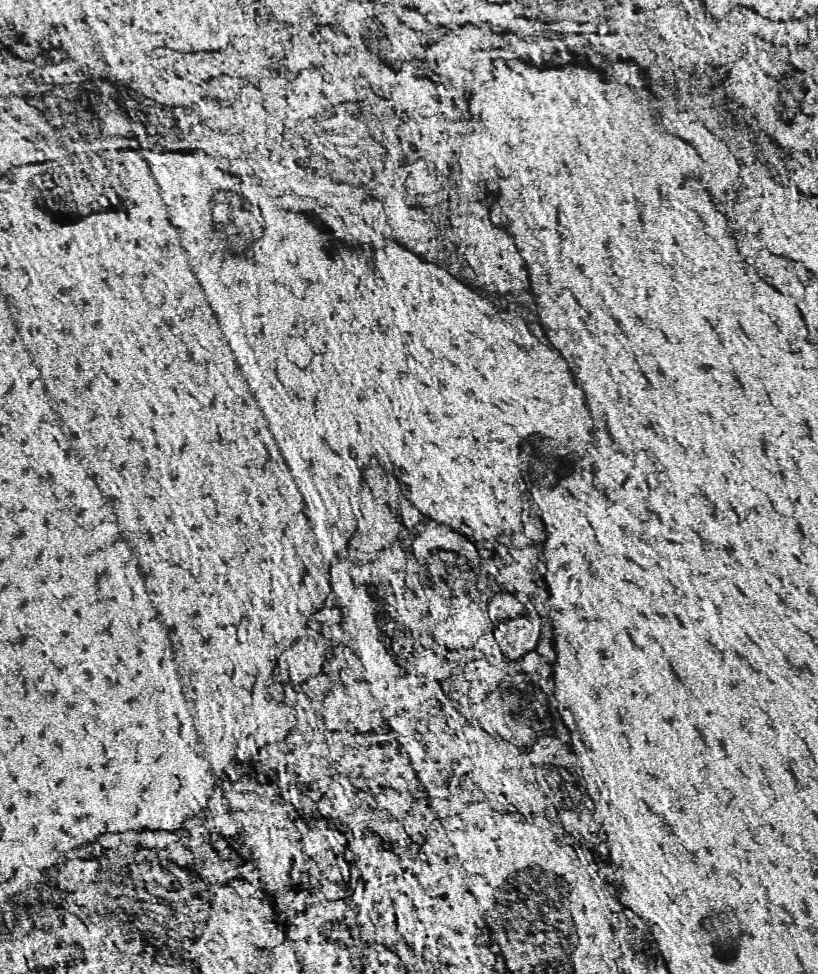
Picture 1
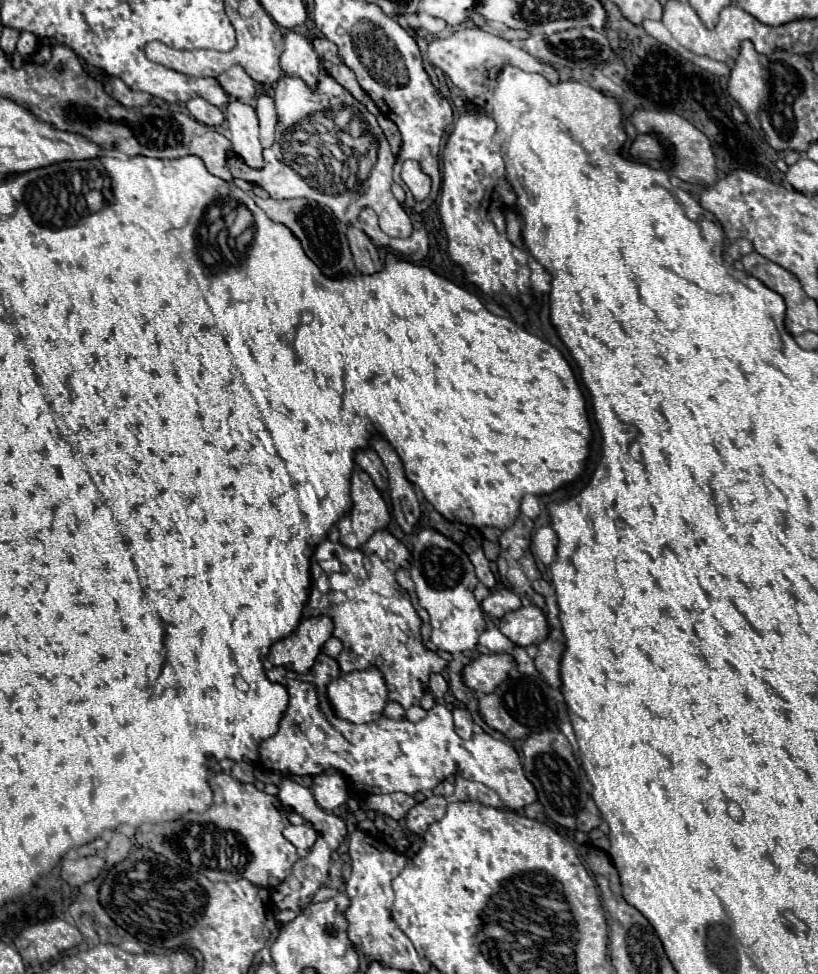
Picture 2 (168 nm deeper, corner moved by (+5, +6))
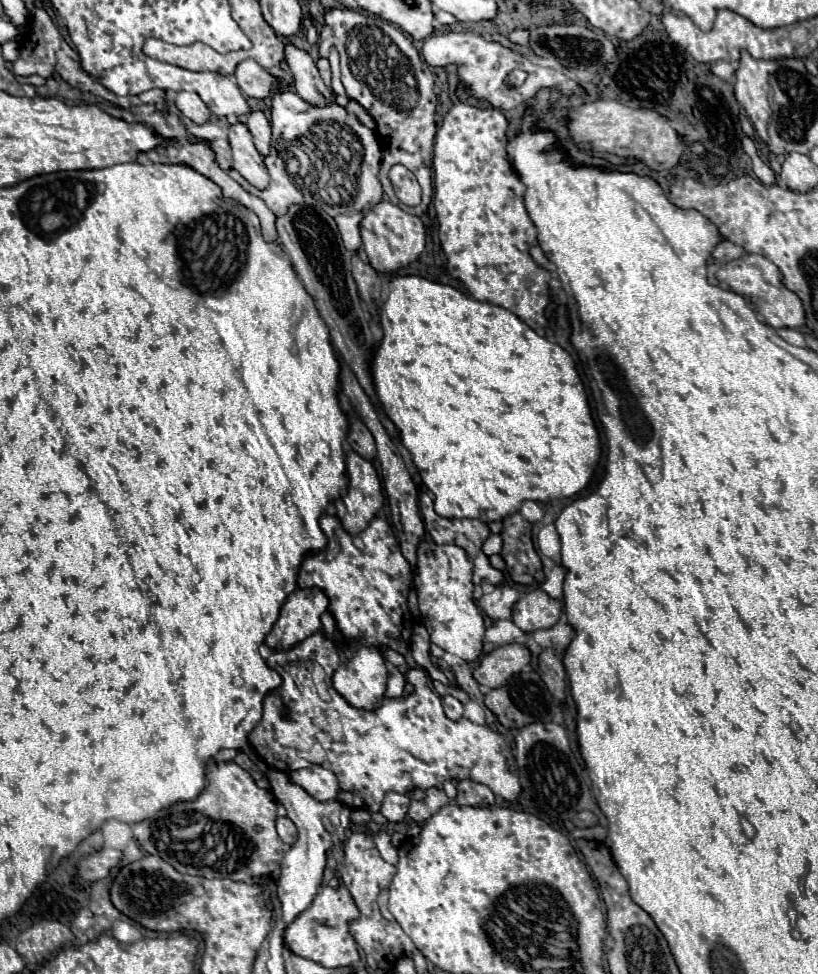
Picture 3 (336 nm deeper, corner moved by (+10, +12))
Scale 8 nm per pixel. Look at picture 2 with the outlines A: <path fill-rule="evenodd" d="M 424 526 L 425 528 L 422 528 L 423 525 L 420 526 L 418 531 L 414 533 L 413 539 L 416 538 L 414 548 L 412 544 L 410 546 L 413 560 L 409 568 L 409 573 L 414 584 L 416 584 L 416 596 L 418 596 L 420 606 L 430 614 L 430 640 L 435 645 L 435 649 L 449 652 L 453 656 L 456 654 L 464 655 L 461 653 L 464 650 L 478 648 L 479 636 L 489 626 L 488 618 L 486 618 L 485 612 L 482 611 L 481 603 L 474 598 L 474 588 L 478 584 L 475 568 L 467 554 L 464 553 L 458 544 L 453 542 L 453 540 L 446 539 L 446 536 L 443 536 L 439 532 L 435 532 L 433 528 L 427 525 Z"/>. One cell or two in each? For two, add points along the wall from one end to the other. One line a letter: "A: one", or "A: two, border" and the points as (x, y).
A: one

